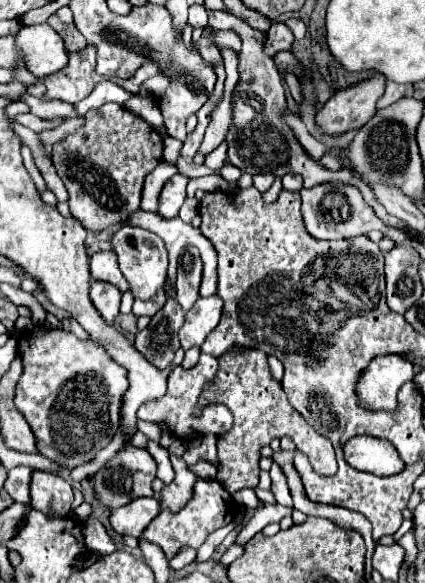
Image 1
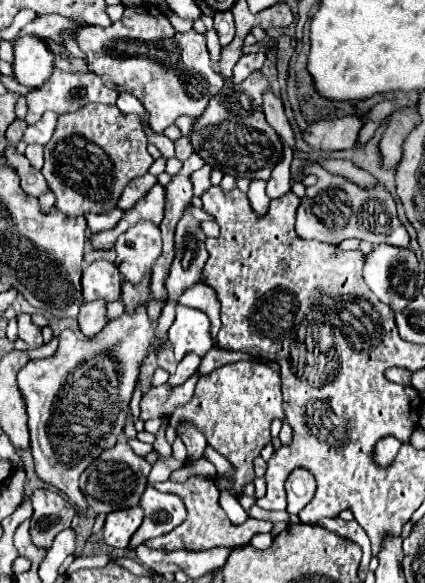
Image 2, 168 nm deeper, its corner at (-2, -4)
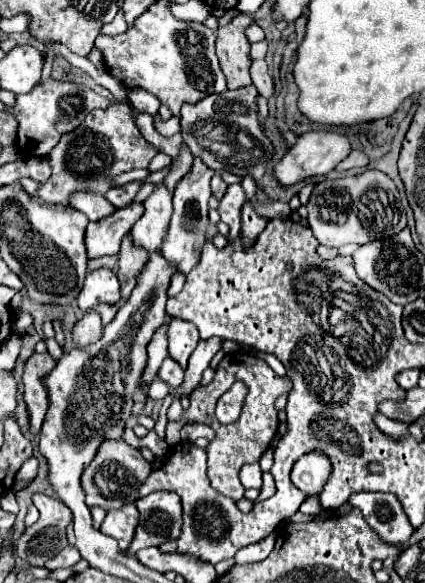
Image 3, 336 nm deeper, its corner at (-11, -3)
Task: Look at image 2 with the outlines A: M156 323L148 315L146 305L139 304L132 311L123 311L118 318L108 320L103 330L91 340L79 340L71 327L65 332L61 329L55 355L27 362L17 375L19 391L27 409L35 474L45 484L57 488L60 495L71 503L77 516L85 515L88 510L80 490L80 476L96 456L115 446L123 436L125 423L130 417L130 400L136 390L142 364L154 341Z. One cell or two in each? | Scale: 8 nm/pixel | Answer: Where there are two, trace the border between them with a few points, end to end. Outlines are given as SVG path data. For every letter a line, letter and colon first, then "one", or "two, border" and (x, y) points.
A: one

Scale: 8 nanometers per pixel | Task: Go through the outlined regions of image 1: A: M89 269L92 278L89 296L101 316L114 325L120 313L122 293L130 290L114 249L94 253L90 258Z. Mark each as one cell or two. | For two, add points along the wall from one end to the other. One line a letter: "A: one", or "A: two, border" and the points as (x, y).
A: two, border (92, 279), (109, 281), (122, 292)

